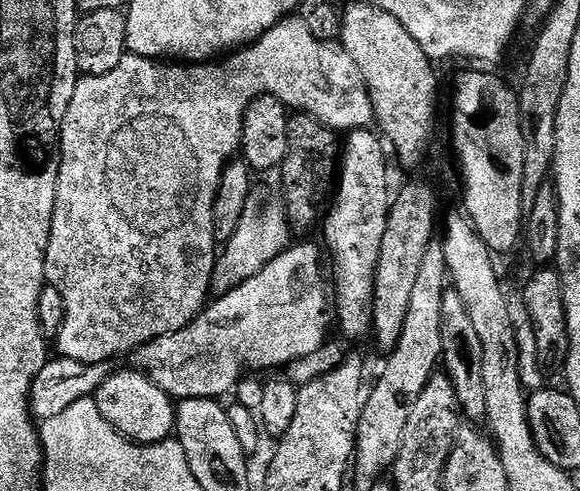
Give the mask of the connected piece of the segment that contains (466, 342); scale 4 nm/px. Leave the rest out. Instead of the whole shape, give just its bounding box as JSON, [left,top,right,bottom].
[440,288,486,423]

